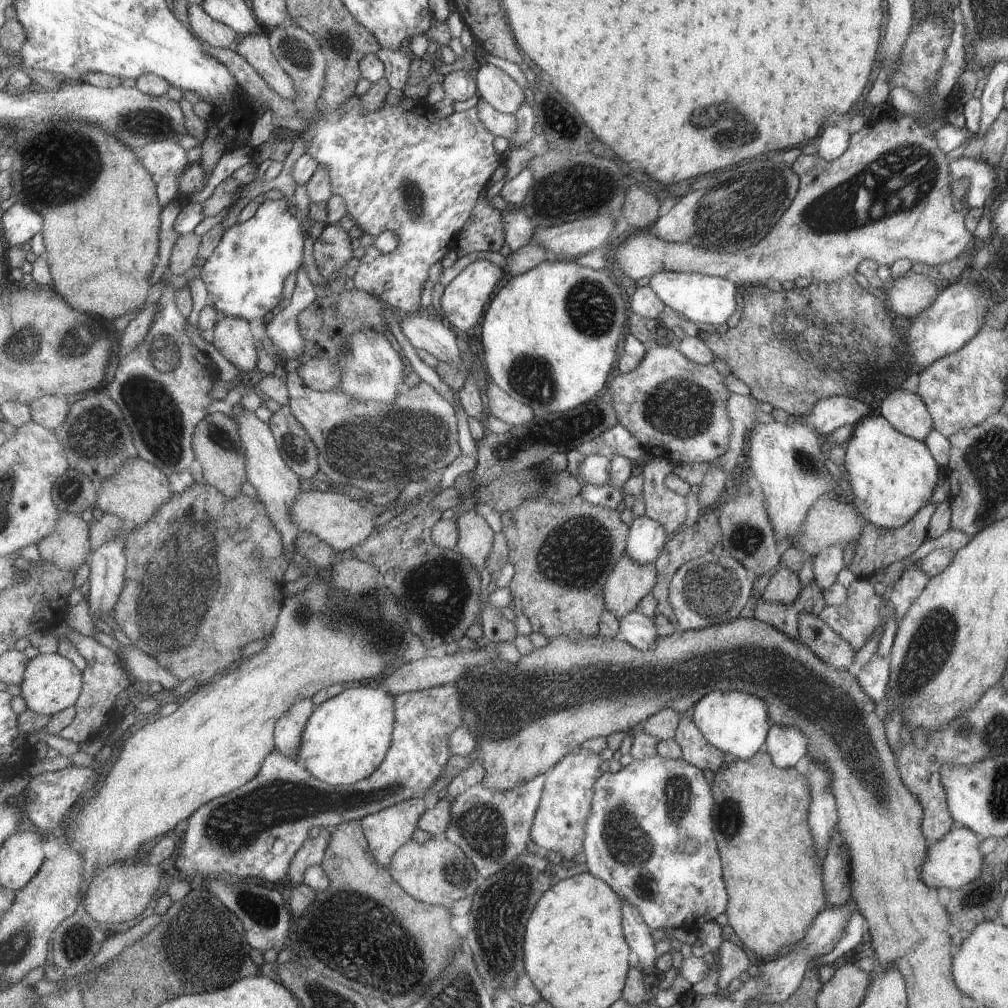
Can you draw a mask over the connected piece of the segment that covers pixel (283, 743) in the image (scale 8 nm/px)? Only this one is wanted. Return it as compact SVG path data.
M301 698L279 718L277 732L275 732L275 746L285 756L297 758L305 724L307 724L309 716L315 712L315 706L317 706L315 700Z

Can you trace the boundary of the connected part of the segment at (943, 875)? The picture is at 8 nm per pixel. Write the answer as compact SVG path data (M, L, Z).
M953 826L939 842L927 844L927 858L919 868L919 880L929 886L929 888L949 888L949 890L959 890L965 888L967 884L975 882L981 876L983 870L983 856L979 854L979 842L981 838L961 826Z

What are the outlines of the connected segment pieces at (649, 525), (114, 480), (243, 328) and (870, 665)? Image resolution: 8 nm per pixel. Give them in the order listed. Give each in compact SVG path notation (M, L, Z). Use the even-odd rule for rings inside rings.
M645 514L643 518L637 518L631 524L627 554L631 554L641 564L655 564L663 554L669 538L671 536L665 530L665 526Z
M127 458L121 470L117 468L117 472L105 478L99 486L101 486L101 498L97 502L99 508L103 512L119 516L131 528L147 522L155 514L155 510L175 494L169 488L169 478L155 464L141 460L141 458Z
M227 316L217 324L211 342L221 356L241 372L241 376L259 370L259 346L255 344L247 320Z
M871 656L871 660L857 672L857 682L865 690L865 694L877 704L887 700L889 692L889 676L891 676L891 660L881 656Z

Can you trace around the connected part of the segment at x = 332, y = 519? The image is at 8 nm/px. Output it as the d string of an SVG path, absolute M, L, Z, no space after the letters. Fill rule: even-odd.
M301 490L293 504L289 506L289 520L293 526L297 526L299 534L309 532L317 536L319 540L325 540L331 544L341 556L349 554L357 544L365 542L377 528L375 528L375 514L367 510L357 500L351 500L349 496L335 494L329 490L317 492L317 490Z

